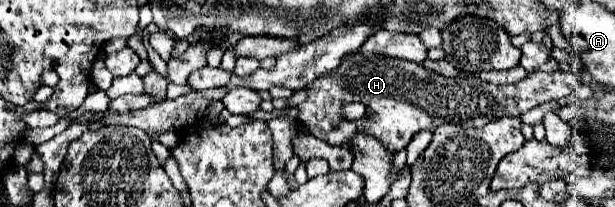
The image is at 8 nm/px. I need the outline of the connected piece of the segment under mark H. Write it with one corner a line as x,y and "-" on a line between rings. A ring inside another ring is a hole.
356,52
346,56
334,72
308,84
308,98
298,106
298,120
310,130
310,134
332,146
346,146
354,132
364,130
376,136
390,152
400,152
422,130
434,132
438,126
450,122
460,124
462,128
482,128
502,116
520,118
524,112
542,102
570,96
580,84
582,82
574,72
558,70
552,74
532,72
518,84
498,86
478,78
444,78
408,60
-
346,102
362,102
372,112
362,120
348,122
340,116
340,108

